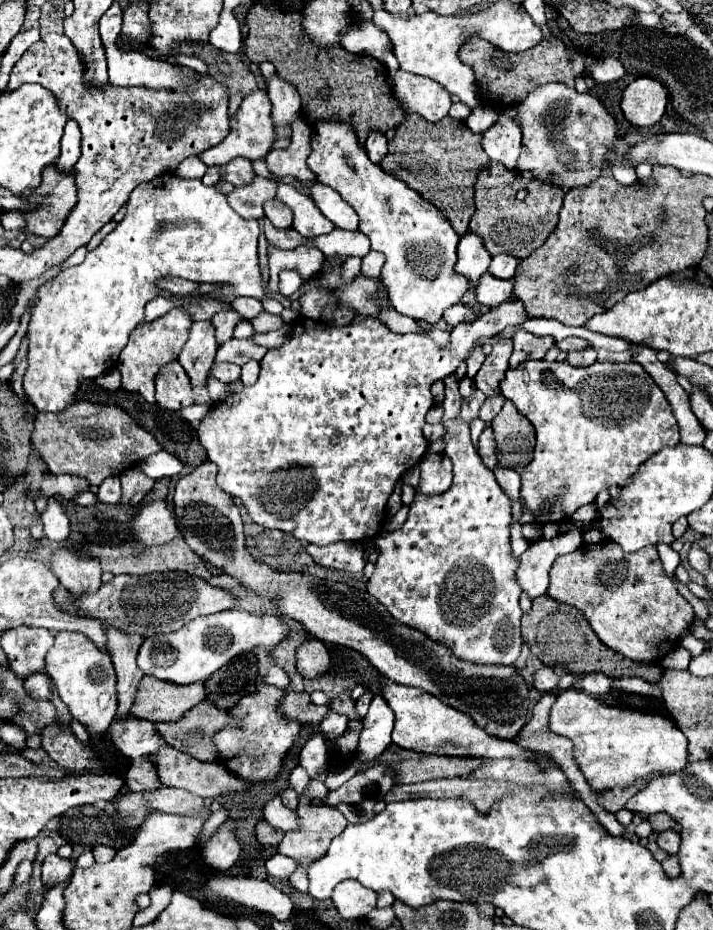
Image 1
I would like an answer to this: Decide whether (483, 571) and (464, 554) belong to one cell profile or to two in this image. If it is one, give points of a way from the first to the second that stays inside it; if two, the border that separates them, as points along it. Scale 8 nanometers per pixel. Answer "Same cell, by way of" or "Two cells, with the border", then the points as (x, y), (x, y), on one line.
Same cell, by way of (468, 570)

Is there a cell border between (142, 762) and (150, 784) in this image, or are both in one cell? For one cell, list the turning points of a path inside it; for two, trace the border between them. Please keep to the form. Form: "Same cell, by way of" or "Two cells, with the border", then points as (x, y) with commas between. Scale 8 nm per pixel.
Same cell, by way of (144, 773)

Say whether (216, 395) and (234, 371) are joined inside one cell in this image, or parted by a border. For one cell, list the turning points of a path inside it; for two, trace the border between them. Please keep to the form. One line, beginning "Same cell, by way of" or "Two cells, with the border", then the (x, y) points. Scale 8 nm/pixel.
Two cells, with the border (210, 374), (213, 375), (214, 378), (219, 379), (219, 381), (234, 386)

